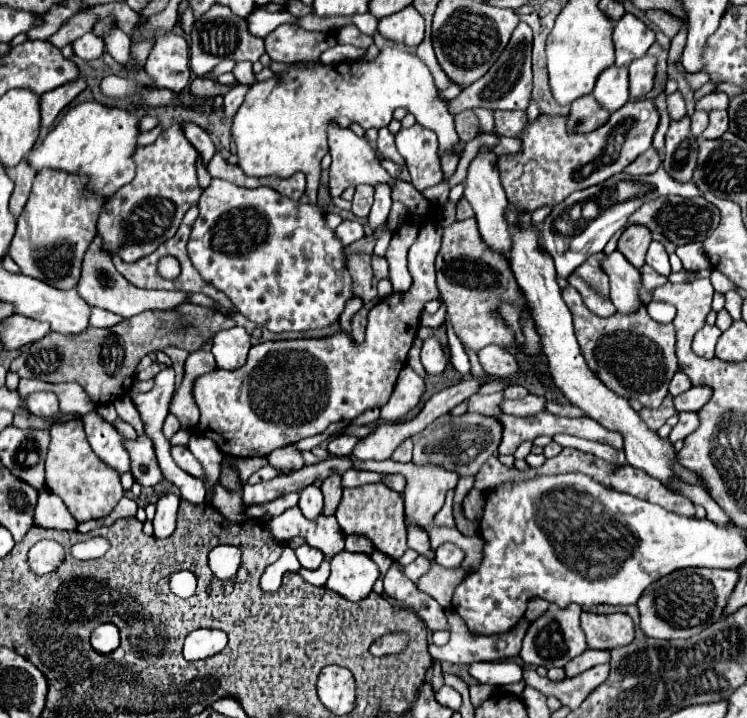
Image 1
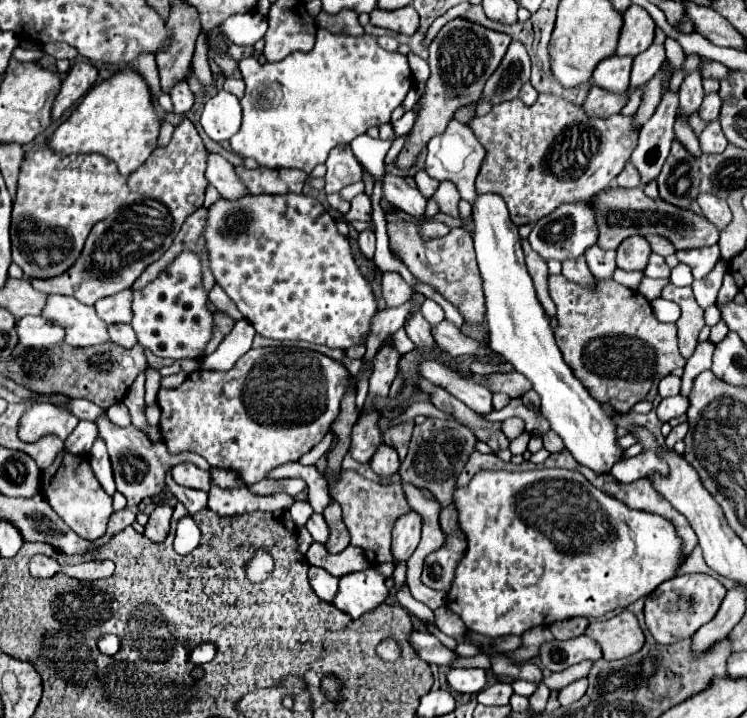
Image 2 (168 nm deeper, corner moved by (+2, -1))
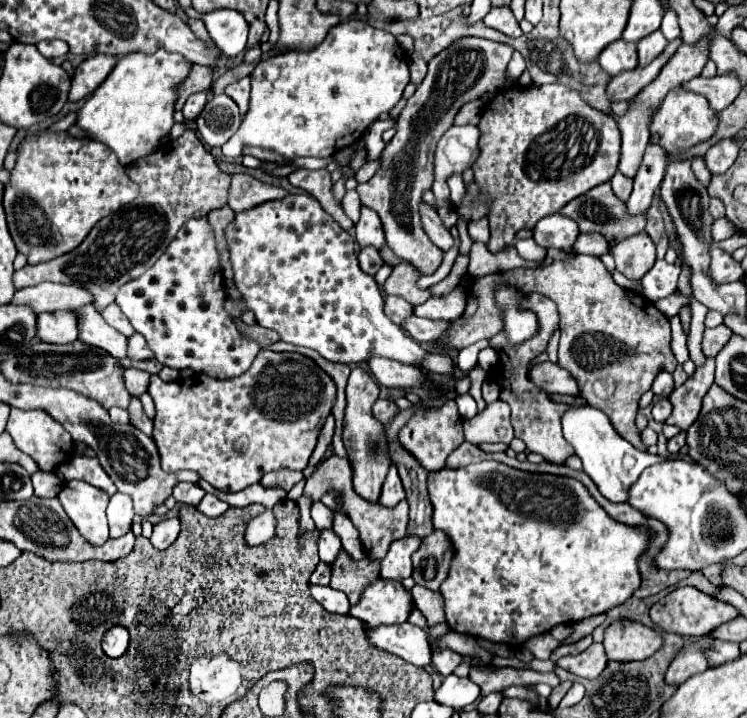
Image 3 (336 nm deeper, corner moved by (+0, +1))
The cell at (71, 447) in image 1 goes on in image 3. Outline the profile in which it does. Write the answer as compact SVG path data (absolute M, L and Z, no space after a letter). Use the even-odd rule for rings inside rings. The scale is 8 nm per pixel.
M68 481L58 495L64 511L80 531L80 535L92 545L104 545L108 541L106 505L108 493L84 483Z

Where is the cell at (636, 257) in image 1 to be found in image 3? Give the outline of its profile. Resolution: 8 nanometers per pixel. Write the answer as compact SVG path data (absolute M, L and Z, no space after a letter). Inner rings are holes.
M640 231L640 233L620 241L612 249L612 255L616 259L616 269L620 273L624 273L628 279L638 281L654 265L654 261L656 261L656 245L648 237L646 231Z

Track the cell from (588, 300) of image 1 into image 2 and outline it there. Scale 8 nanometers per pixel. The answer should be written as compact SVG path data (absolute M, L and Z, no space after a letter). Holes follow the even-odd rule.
M580 257L578 261L576 259L574 261L564 261L562 263L562 275L566 279L570 279L570 281L582 285L582 287L586 287L586 289L594 289L596 287L596 279L592 277L592 273L590 273L584 257Z

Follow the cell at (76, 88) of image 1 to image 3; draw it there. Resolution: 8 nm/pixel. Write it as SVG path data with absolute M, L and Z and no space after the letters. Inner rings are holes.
M108 55L86 57L76 67L68 101L80 101L80 99L88 97L110 75L114 65L116 65L116 57L108 57Z

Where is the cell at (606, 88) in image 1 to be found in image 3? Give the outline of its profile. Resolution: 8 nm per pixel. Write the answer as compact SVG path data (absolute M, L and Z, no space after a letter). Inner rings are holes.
M618 39L614 41L612 45L608 45L600 57L598 57L598 63L600 67L610 75L618 75L620 71L628 71L628 69L634 69L638 65L638 55L636 55L636 45L624 41L624 39Z

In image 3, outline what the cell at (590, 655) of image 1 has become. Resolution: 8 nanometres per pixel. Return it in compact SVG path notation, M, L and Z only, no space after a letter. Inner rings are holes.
M476 661L476 667L470 669L470 679L480 685L480 697L486 697L494 691L502 691L510 685L536 685L546 683L550 687L560 685L560 679L556 673L536 673L530 669L494 669L486 671L486 665L482 661Z

